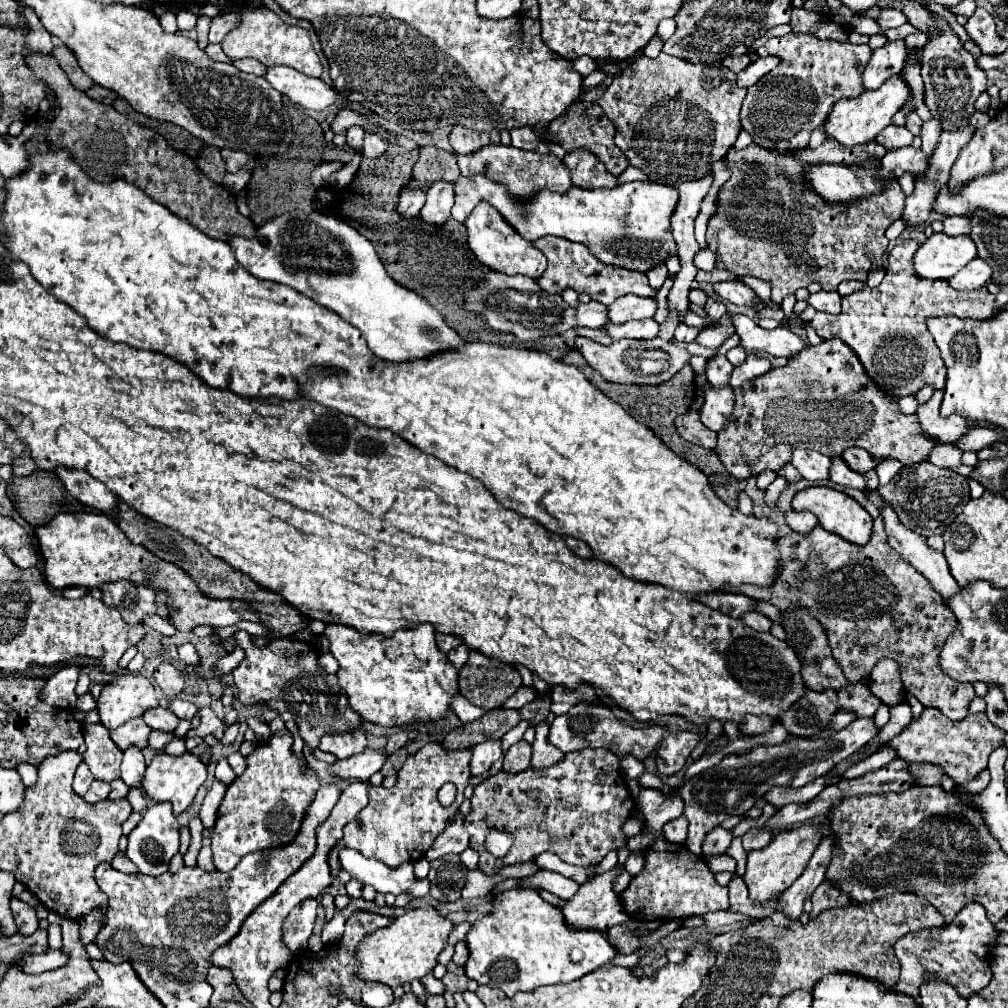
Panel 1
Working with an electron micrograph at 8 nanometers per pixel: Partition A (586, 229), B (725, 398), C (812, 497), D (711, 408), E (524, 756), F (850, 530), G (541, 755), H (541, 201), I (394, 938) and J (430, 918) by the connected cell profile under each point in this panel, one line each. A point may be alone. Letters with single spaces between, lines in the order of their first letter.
A H
B D
C F
E
G
I J

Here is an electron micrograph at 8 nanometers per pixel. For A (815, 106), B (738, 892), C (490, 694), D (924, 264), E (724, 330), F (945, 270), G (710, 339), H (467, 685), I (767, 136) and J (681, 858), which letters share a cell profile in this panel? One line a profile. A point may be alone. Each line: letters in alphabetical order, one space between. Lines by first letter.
A I
B
C H
D F
E G
J

